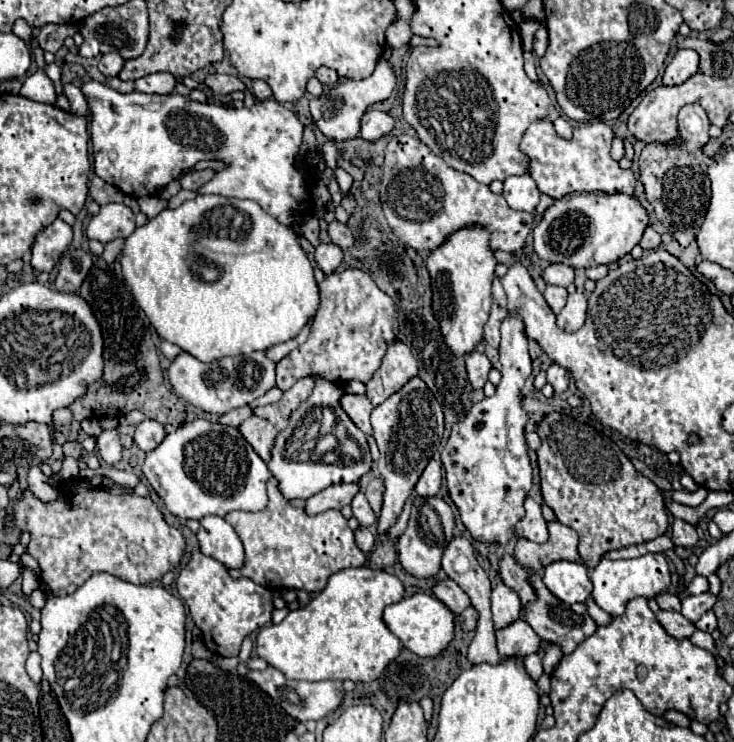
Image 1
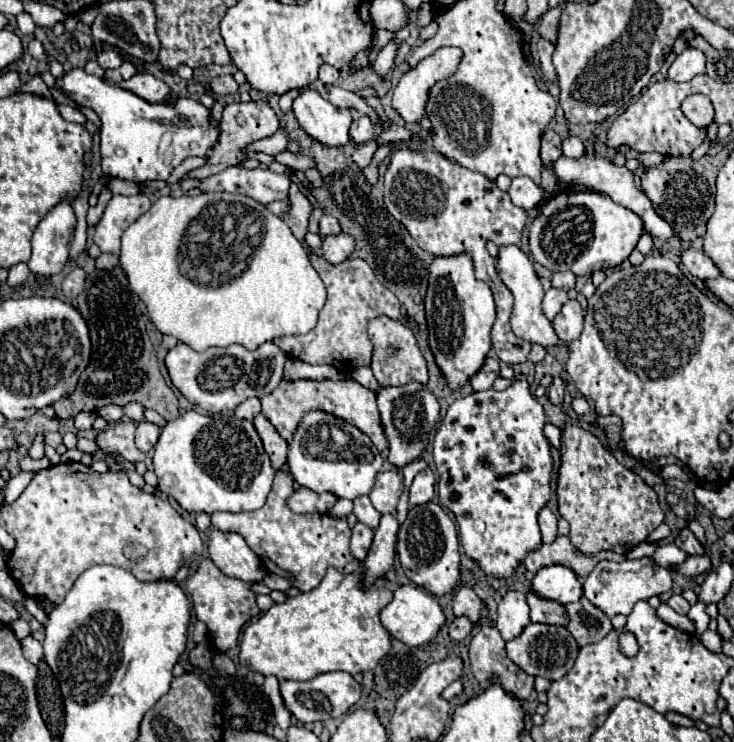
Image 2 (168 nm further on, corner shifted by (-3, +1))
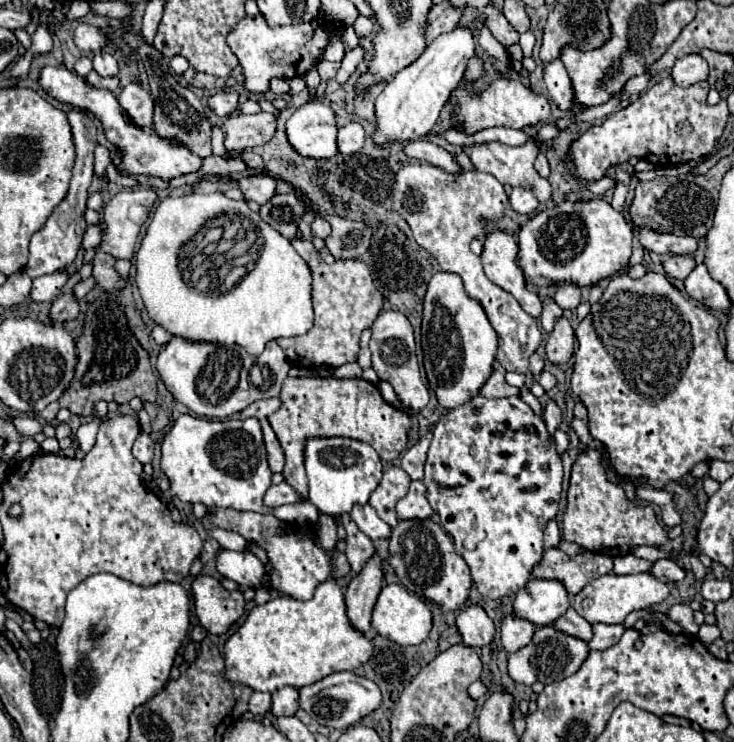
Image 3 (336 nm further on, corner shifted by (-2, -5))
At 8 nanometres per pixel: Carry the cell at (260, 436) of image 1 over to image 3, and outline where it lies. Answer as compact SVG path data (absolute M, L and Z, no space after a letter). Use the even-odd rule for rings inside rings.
M267 419L261 421L261 427L263 427L263 437L265 437L265 447L267 447L267 459L269 459L269 469L273 473L281 473L283 471L283 465L285 465L285 455L283 455L283 449L269 425Z

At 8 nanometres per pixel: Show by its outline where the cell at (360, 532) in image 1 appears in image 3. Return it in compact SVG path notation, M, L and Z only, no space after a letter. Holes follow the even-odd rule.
M343 513L339 519L337 519L345 531L347 531L347 559L349 559L349 565L353 569L353 573L359 573L365 563L375 555L375 547L373 547L373 541L359 531L359 527L353 523L353 519Z

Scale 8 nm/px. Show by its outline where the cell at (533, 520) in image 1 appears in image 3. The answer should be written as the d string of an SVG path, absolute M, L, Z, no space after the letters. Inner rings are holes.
M549 521L547 529L545 529L545 549L557 547L559 541L561 541L561 533L559 533L559 527L557 527L557 521Z

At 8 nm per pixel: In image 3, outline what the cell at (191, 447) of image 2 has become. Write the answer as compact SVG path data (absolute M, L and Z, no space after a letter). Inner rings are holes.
M181 415L173 427L165 433L165 439L161 443L163 457L161 457L161 469L169 477L169 493L179 497L187 503L205 503L209 509L237 509L237 511L257 511L257 513L269 513L269 509L263 505L263 495L271 487L271 469L267 465L267 453L263 445L263 433L257 419L225 419L225 421L211 421L211 419L199 419L193 415Z

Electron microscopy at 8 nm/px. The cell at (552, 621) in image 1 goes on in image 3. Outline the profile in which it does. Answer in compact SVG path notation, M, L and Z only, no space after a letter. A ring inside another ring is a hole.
M597 623L597 625L593 625L593 639L587 645L591 651L603 651L603 649L611 647L613 643L617 643L621 639L623 631L625 631L623 625Z

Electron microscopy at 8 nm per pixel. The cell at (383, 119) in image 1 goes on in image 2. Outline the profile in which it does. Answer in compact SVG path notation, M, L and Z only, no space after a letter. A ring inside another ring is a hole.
M362 115L350 127L350 139L354 143L368 143L368 141L374 139L374 135L376 135L376 125L370 121L368 115Z

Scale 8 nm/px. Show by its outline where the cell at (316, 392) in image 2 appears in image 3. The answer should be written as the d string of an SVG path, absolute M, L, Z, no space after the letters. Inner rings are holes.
M287 377L281 389L279 399L283 401L281 409L275 411L269 417L269 423L285 451L285 469L283 477L285 483L289 483L303 499L307 497L307 475L303 465L303 453L305 443L313 437L349 437L357 441L369 443L383 461L397 459L403 449L407 447L407 429L411 423L411 415L407 411L397 411L397 407L389 407L389 403L383 401L381 393L377 391L377 385L365 381L365 379L337 379L337 377Z

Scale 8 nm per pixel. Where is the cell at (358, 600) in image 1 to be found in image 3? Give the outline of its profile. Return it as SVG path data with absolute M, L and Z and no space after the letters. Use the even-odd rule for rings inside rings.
M325 581L317 587L309 601L297 601L289 595L273 597L265 605L255 605L245 623L225 641L225 679L231 683L247 685L253 691L277 691L285 685L305 687L335 671L355 671L373 655L373 643L367 635L353 629L345 615L343 591L335 581Z

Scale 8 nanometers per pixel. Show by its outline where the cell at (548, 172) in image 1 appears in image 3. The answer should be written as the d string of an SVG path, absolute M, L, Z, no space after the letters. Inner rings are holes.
M635 227L635 237L641 241L641 245L647 251L655 253L669 253L669 255L693 255L699 247L699 241L695 237L677 237L671 233L655 233L651 229Z

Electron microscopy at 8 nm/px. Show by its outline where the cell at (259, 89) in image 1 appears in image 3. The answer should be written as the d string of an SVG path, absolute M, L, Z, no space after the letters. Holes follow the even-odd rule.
M265 111L255 115L233 113L225 119L221 129L225 133L225 147L229 151L241 153L247 147L257 147L267 143L277 129L277 121L273 113Z

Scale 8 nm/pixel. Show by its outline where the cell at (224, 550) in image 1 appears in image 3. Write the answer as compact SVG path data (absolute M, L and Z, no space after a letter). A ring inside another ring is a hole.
M223 551L217 557L217 569L223 577L235 581L237 585L243 587L253 587L253 589L271 589L271 583L265 581L265 565L249 551Z

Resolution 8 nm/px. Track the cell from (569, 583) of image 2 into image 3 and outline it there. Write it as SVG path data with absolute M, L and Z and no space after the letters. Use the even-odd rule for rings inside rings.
M531 579L527 589L517 591L513 613L537 627L553 625L569 609L569 593L559 581Z

